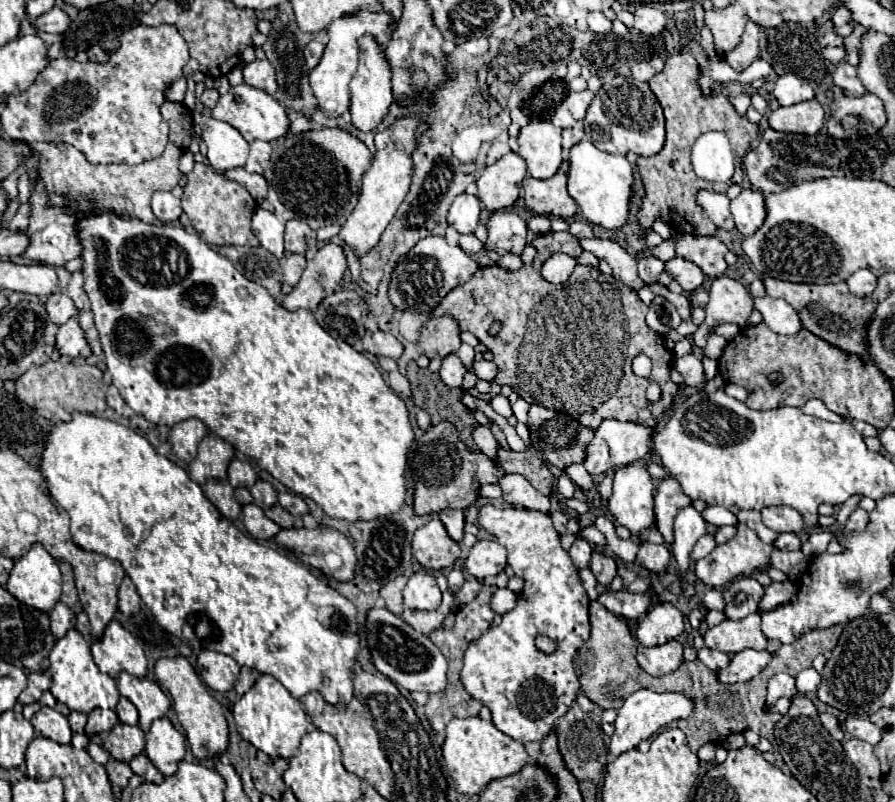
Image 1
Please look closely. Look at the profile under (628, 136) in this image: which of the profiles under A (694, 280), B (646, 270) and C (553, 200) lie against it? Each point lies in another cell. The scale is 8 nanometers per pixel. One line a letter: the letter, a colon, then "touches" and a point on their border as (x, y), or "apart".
A: apart
B: apart
C: apart

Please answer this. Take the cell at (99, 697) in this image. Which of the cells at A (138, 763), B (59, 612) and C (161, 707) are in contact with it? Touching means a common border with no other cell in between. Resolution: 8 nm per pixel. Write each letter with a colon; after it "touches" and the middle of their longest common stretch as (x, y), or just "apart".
A: apart
B: touches (65, 633)
C: touches (117, 687)

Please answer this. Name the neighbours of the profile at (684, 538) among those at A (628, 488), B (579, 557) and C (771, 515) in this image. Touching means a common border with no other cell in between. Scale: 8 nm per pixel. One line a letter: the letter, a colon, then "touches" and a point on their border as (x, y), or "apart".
A: apart
B: apart
C: apart

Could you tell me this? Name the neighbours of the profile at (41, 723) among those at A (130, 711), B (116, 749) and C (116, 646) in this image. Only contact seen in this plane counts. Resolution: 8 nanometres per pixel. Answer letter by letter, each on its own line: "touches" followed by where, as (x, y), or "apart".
A: apart
B: apart
C: apart

